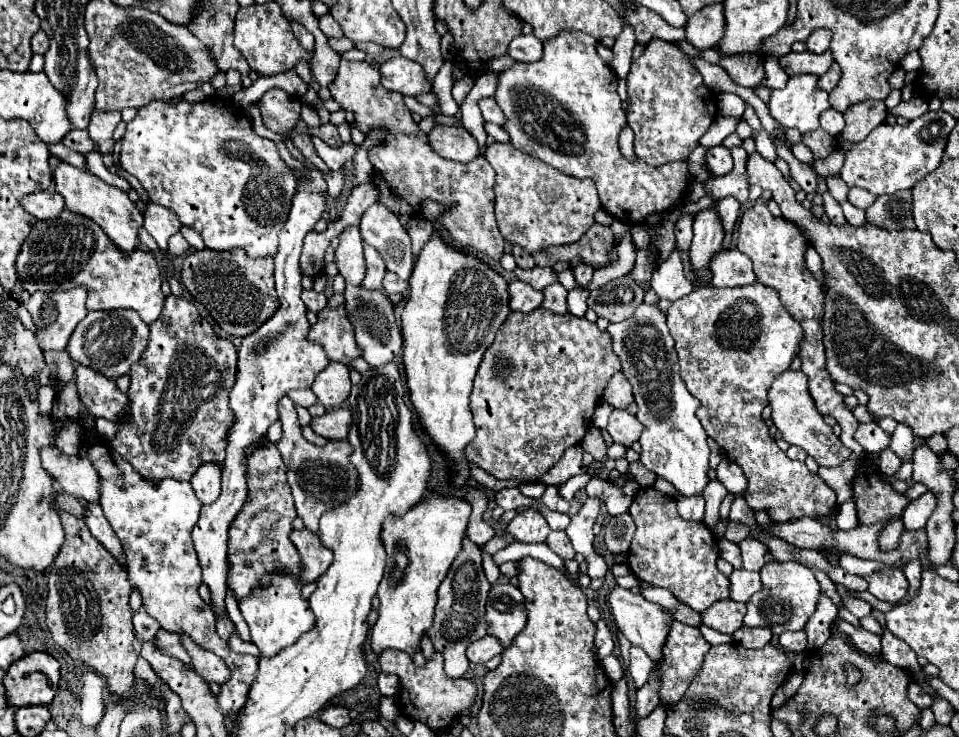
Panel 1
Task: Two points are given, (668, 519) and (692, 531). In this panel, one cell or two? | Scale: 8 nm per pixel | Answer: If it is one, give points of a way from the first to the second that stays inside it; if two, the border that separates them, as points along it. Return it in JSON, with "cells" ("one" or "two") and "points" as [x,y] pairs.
{"cells":"one","points":[[681,528]]}

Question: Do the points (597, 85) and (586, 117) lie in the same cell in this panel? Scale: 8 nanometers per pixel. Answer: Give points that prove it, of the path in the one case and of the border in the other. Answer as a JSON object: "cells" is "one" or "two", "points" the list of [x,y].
{"cells":"one","points":[[597,116]]}

